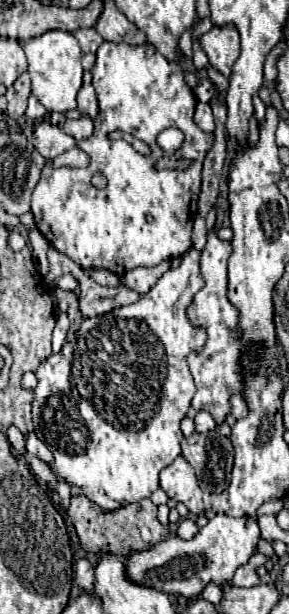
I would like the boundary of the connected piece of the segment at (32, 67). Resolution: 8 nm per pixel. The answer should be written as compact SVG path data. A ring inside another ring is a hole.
M51 29L39 37L33 37L25 43L25 55L29 61L29 75L31 75L31 91L33 95L45 105L47 111L67 113L77 107L77 91L81 89L81 47L75 41L73 33Z

